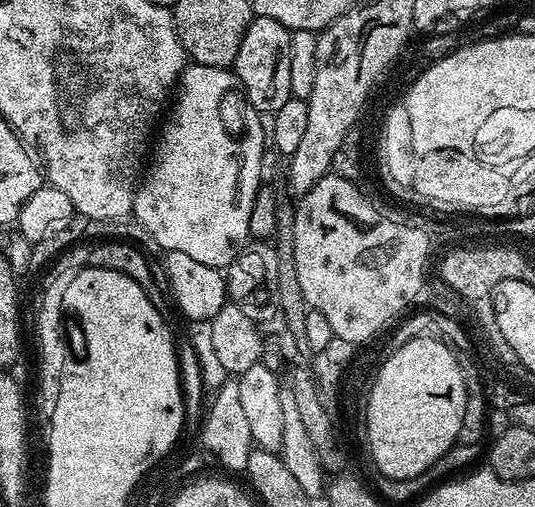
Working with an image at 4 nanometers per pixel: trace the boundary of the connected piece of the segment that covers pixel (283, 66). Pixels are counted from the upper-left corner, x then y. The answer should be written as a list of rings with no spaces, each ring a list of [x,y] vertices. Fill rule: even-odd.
[[[254,17],[243,36],[243,44],[239,44],[239,52],[235,56],[231,69],[236,74],[241,91],[244,92],[245,99],[251,104],[251,108],[255,108],[258,114],[279,112],[279,108],[283,108],[283,104],[287,104],[287,100],[293,97],[291,92],[291,32],[283,24],[279,24],[279,20]]]

